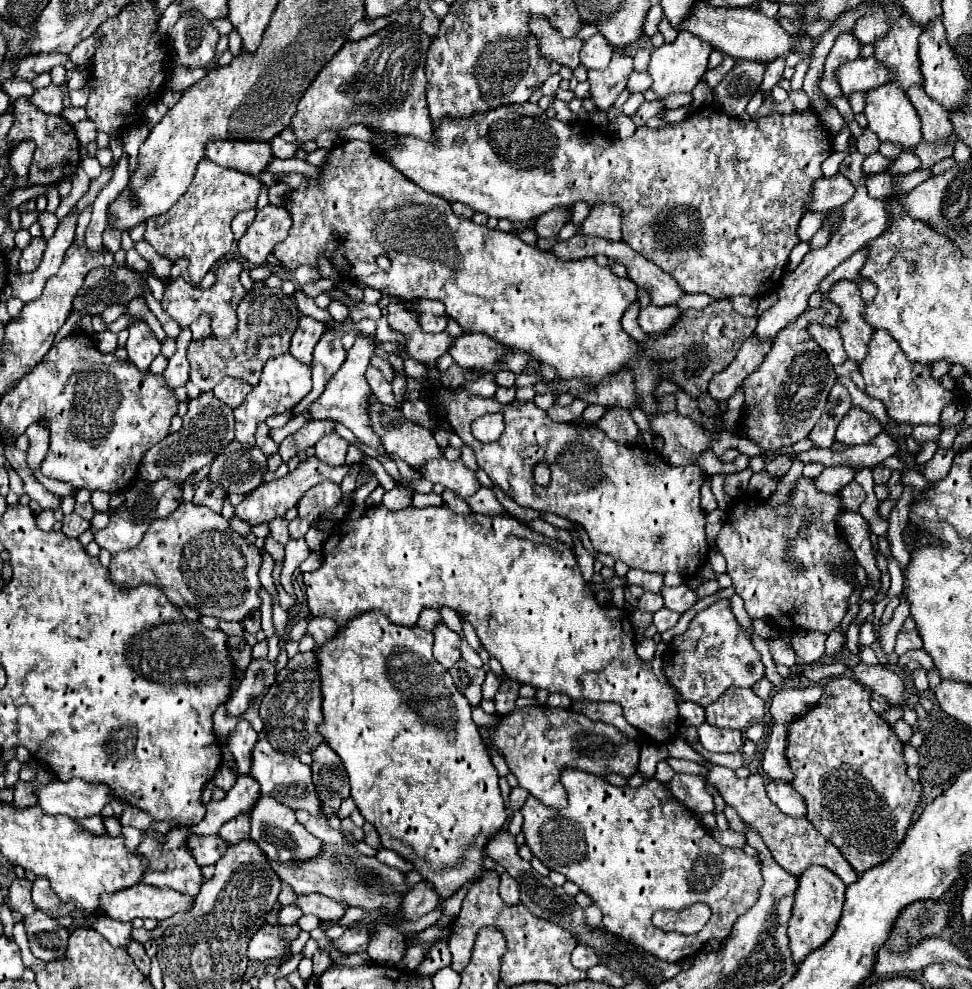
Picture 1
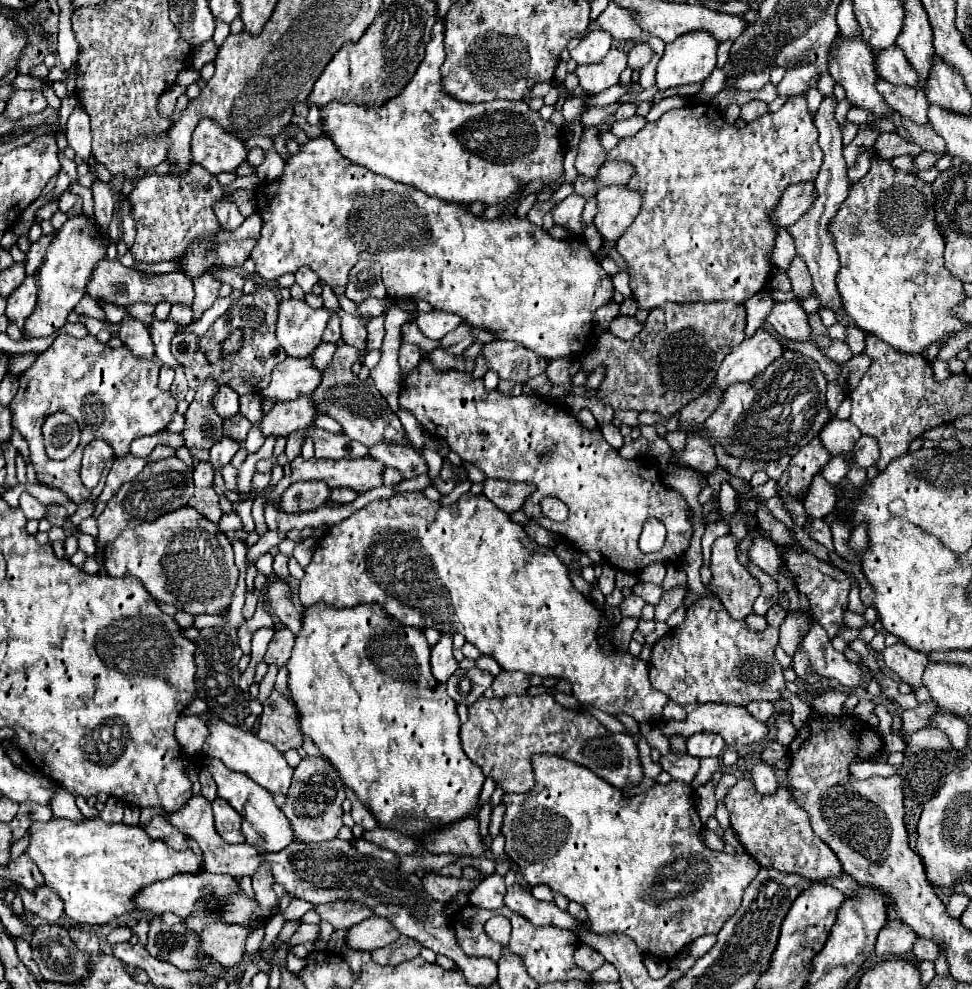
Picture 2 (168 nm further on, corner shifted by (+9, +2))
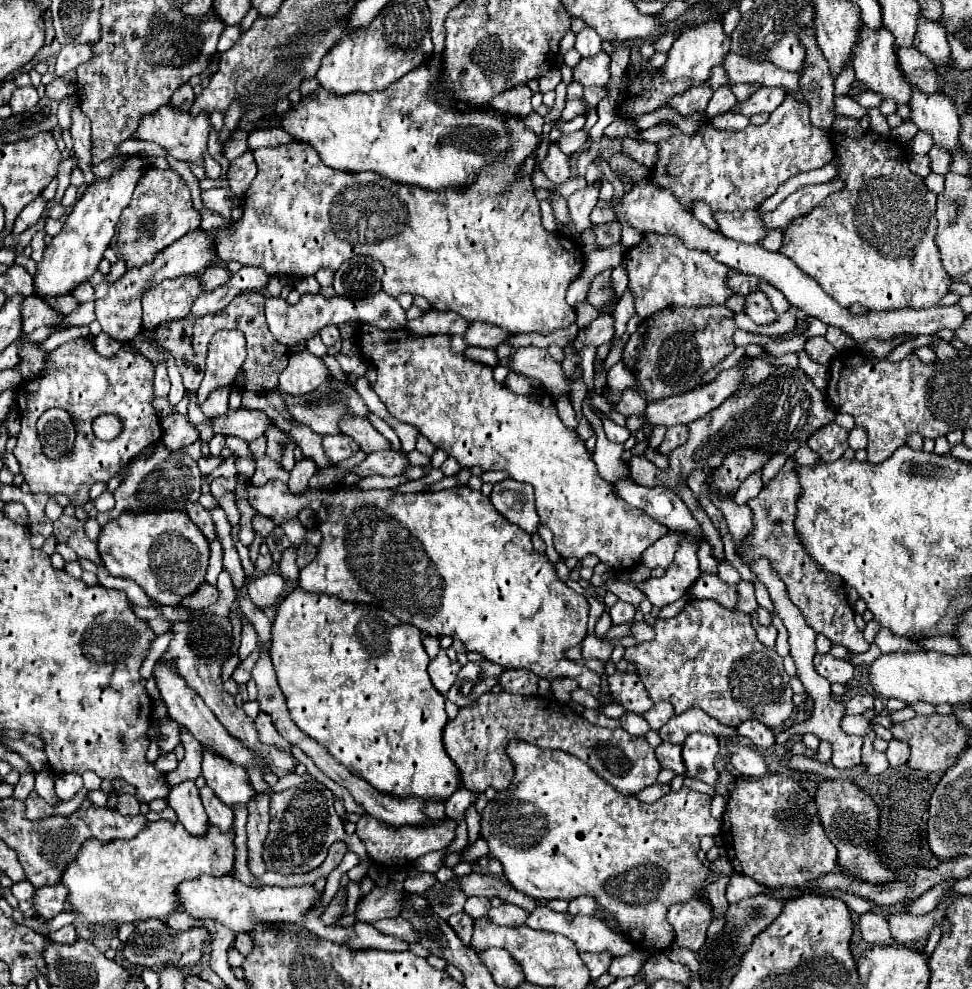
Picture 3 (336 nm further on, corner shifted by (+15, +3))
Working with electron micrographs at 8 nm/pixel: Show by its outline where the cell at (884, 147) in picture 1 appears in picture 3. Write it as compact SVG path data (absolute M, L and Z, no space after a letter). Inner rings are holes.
M917 131L917 135L915 135L915 153L927 155L931 147L933 147L933 139L929 139L929 135L925 135L925 131Z

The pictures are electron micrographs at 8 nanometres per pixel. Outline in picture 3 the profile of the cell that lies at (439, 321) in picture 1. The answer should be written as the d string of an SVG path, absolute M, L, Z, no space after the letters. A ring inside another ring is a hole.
M431 309L431 311L423 313L419 319L413 319L407 323L407 329L417 335L435 335L435 333L463 335L465 327L469 327L469 323L465 319L461 319L461 315L457 315L453 311L441 313L435 309Z

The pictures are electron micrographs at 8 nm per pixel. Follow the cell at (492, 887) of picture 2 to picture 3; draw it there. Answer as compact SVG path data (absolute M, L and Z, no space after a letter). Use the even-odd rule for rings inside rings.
M469 897L465 903L465 913L469 913L473 919L485 917L489 909L491 909L491 901L485 897Z

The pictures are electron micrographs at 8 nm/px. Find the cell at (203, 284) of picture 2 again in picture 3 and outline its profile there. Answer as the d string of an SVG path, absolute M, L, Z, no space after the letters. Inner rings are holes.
M211 265L203 271L201 275L201 281L203 281L203 287L205 291L213 291L221 285L225 285L229 281L229 271L225 267L219 267L219 265Z

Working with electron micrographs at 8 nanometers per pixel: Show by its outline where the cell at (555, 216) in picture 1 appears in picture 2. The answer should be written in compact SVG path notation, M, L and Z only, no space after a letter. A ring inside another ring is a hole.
M577 194L567 196L563 202L555 204L555 208L551 210L553 212L553 222L557 226L569 228L571 232L583 234L583 230L585 230L585 224L581 224L583 206L585 206L585 200L581 196L577 196Z

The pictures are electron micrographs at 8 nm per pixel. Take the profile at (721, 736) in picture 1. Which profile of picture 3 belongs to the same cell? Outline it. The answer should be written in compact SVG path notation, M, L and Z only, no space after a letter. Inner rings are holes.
M693 733L683 743L685 777L699 779L707 785L717 783L715 757L719 753L719 739L705 733Z

